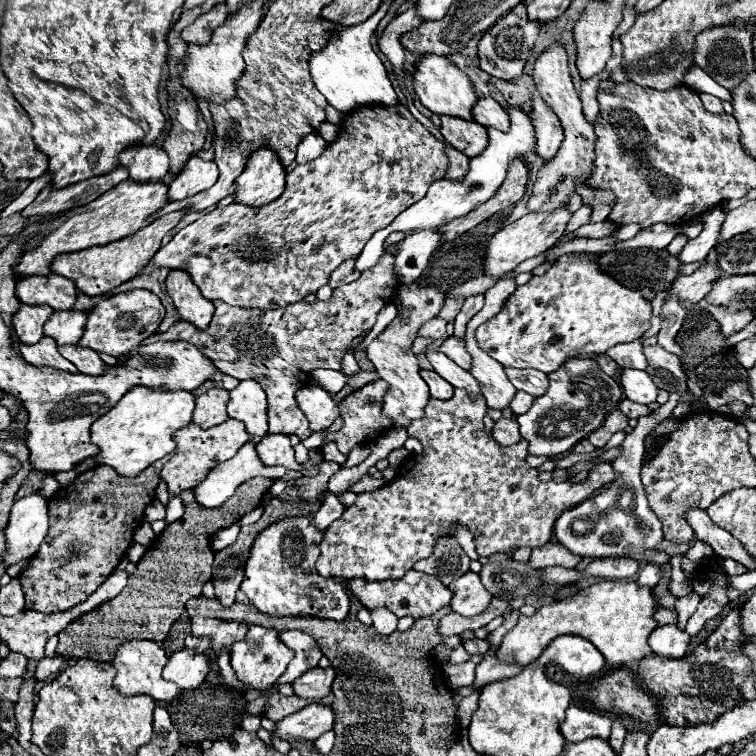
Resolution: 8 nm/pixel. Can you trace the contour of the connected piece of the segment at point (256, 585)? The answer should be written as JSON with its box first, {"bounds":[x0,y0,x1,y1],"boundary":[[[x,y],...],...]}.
{"bounds":[240,514,350,622],"boundary":[[[312,514],[292,516],[264,528],[252,544],[240,590],[250,598],[256,610],[266,612],[270,616],[318,616],[318,618],[330,618],[342,622],[350,612],[350,596],[346,592],[342,578],[332,578],[332,576],[324,578],[316,572],[316,560],[320,558],[320,542],[324,538],[324,532],[314,526],[312,518],[314,518]]]}

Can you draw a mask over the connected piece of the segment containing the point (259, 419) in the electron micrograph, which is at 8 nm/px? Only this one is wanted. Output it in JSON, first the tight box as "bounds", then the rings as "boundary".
{"bounds":[228,380,268,438],"boundary":[[[242,380],[238,388],[230,392],[228,400],[228,416],[242,420],[246,430],[254,438],[264,438],[268,434],[266,420],[266,392],[254,380]]]}

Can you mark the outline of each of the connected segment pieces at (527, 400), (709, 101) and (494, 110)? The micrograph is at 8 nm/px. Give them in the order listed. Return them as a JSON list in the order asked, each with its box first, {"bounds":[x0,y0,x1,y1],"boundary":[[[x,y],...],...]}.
[{"bounds":[510,392,534,416],"boundary":[[[516,392],[516,396],[510,402],[510,408],[512,408],[512,412],[516,416],[520,416],[522,412],[528,412],[528,408],[530,408],[532,402],[534,402],[534,396],[530,396],[526,392]]]},{"bounds":[700,94,724,114],"boundary":[[[700,94],[700,100],[704,104],[704,108],[712,114],[724,114],[724,108],[722,108],[722,100],[716,98],[716,96],[710,96],[710,94]]]},{"bounds":[472,98,510,130],"boundary":[[[480,98],[476,102],[476,106],[472,108],[472,116],[478,124],[482,124],[486,128],[508,130],[508,126],[510,126],[506,110],[494,98]]]}]

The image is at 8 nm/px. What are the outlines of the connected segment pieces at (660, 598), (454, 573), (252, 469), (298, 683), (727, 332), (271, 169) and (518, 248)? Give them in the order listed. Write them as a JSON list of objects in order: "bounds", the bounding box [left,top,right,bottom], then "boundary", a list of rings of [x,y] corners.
[{"bounds":[652,564,676,610],"boundary":[[[666,564],[666,566],[662,566],[660,568],[660,574],[662,574],[662,578],[660,578],[660,582],[652,588],[652,592],[654,592],[654,598],[656,598],[656,602],[658,602],[658,606],[660,608],[668,608],[668,610],[674,610],[674,604],[676,604],[676,596],[670,592],[670,574],[672,574],[672,566],[670,564]]]},{"bounds":[414,536,470,586],"boundary":[[[442,536],[434,546],[432,556],[418,560],[414,564],[414,570],[434,574],[436,578],[440,578],[442,584],[448,586],[450,582],[458,580],[458,576],[468,572],[468,564],[470,564],[470,558],[458,546],[458,542],[448,536]]]},{"bounds":[192,442,288,508],"boundary":[[[246,442],[234,458],[212,468],[208,472],[208,476],[202,480],[202,484],[192,488],[192,492],[194,492],[194,498],[198,500],[198,504],[202,504],[204,508],[218,508],[228,498],[234,496],[236,488],[242,482],[246,482],[254,476],[279,479],[287,471],[288,469],[283,466],[264,466],[254,450],[254,442]]]},{"bounds":[292,666,336,700],"boundary":[[[332,666],[312,668],[292,682],[294,694],[300,698],[318,698],[320,700],[330,692],[334,676],[336,676],[336,672]]]},{"bounds":[690,300,752,336],"boundary":[[[706,300],[698,302],[696,306],[690,306],[690,308],[704,308],[708,312],[714,314],[714,318],[720,322],[720,328],[724,332],[724,336],[732,336],[736,332],[740,332],[742,328],[746,328],[750,322],[752,322],[752,312],[728,312],[726,308],[718,308],[718,306],[710,306]]]},{"bounds":[236,146,286,206],"boundary":[[[262,146],[250,154],[236,184],[236,202],[246,206],[264,206],[284,192],[286,168],[270,148]]]},{"bounds":[484,206,572,278],"boundary":[[[562,206],[562,208],[556,208],[552,212],[530,212],[530,214],[522,216],[520,220],[504,226],[500,232],[496,232],[492,236],[492,240],[488,244],[484,272],[488,276],[498,276],[500,278],[506,272],[514,270],[520,262],[546,252],[548,248],[552,248],[564,236],[564,230],[566,230],[566,224],[568,224],[570,216],[572,214],[568,212],[568,208]]]}]

